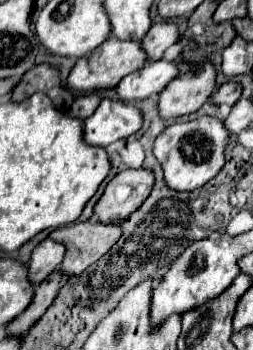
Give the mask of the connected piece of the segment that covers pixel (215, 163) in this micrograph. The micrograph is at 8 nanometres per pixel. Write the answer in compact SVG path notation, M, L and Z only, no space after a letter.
M199 117L199 121L169 125L155 139L155 147L153 147L153 155L163 167L167 187L173 191L193 191L203 187L213 177L217 177L217 173L225 163L223 151L227 139L229 133L225 131L223 123L215 117Z

